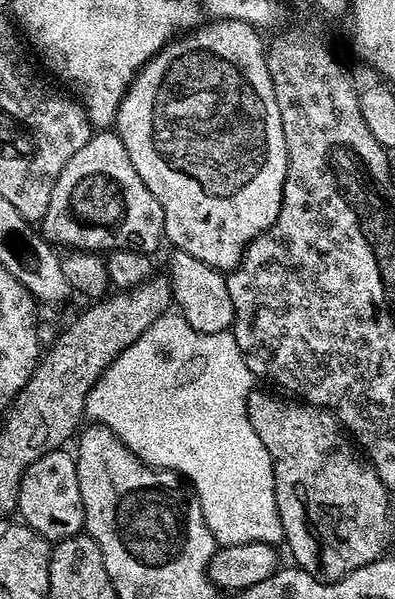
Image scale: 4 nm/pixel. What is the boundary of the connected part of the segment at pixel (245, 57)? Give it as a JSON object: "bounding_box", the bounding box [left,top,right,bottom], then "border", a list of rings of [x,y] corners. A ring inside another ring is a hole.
{"bounding_box":[113,20,288,270],"border":[[[211,20],[171,40],[138,71],[118,104],[118,113],[113,123],[118,136],[124,142],[124,150],[128,150],[128,158],[132,158],[132,166],[136,166],[136,174],[140,174],[140,182],[144,182],[144,186],[152,190],[152,198],[156,198],[156,202],[160,202],[164,210],[165,239],[171,240],[177,251],[192,254],[192,258],[200,258],[200,262],[219,270],[235,268],[241,262],[247,246],[261,232],[267,232],[274,225],[282,205],[288,154],[280,106],[276,106],[276,90],[272,90],[272,78],[268,74],[268,48],[264,40],[262,44],[262,36],[259,29],[243,20]]]}

